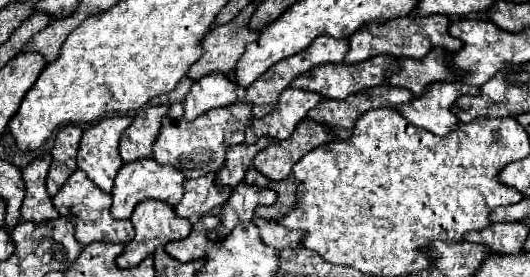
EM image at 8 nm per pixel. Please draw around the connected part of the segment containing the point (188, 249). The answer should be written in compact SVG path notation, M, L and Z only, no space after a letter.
M199 221L195 223L195 229L191 231L189 237L181 239L181 241L173 241L173 243L167 243L165 245L165 251L179 259L179 261L189 261L189 259L205 259L207 255L207 247L211 245L209 239L207 239L207 231L209 227Z

